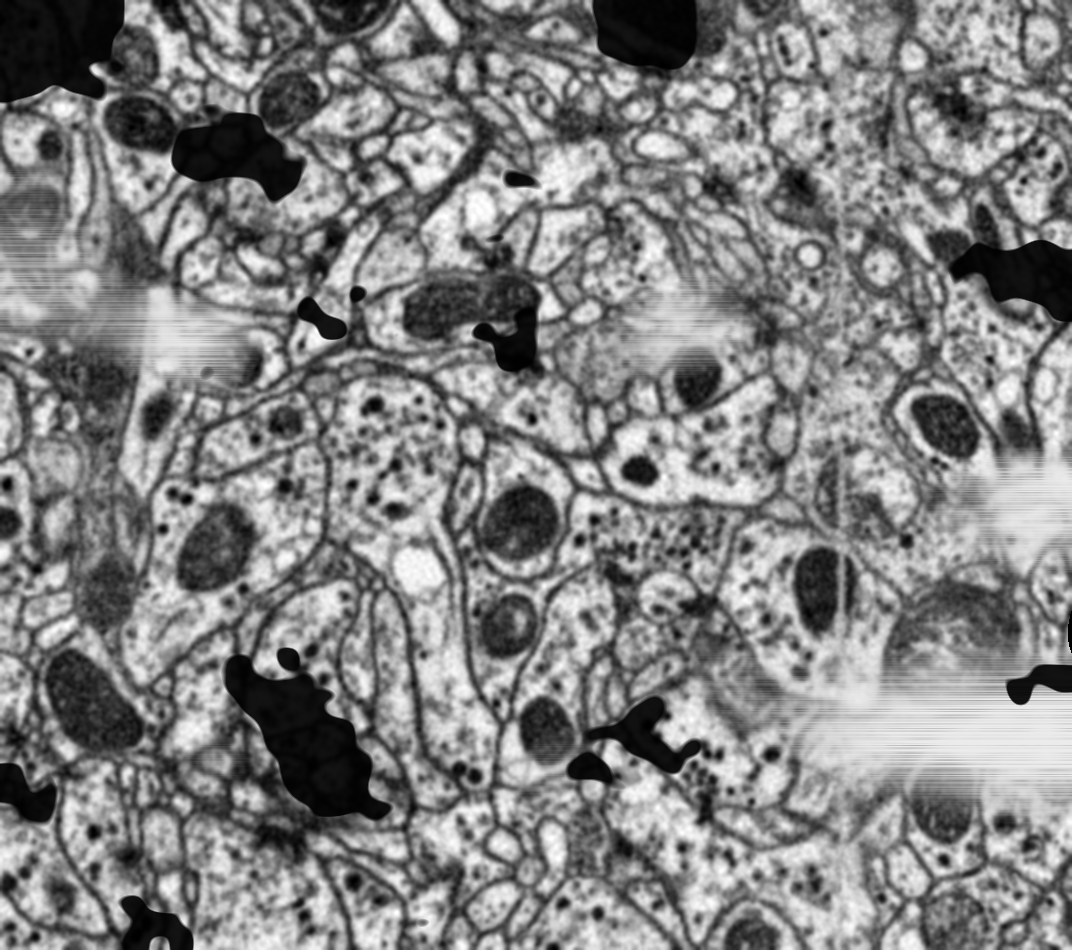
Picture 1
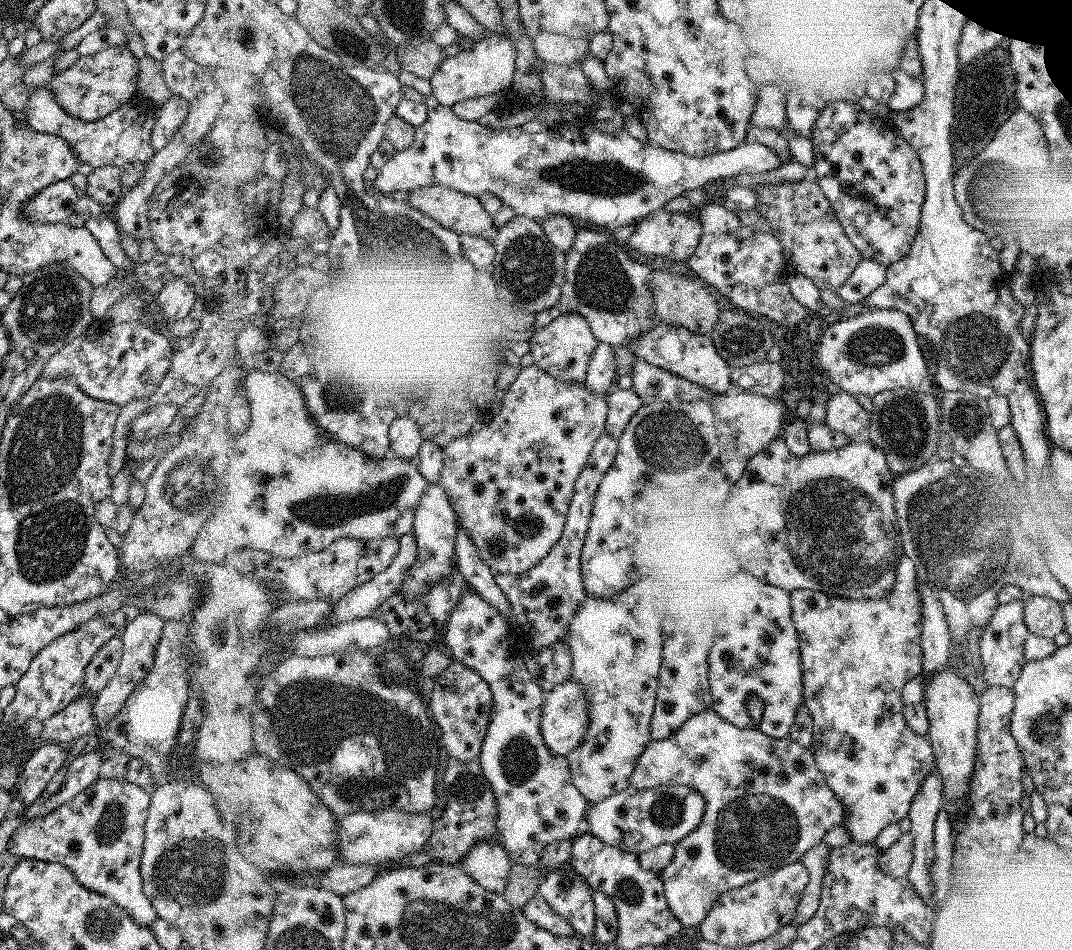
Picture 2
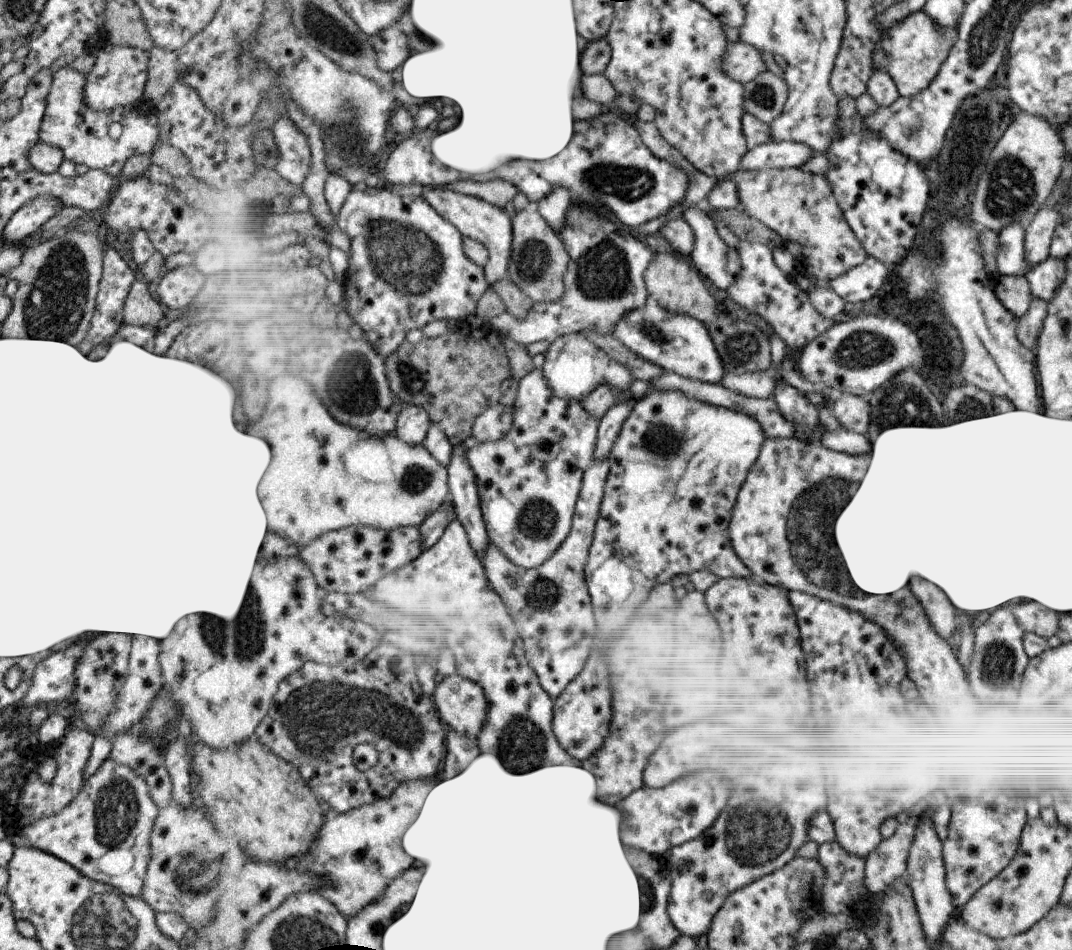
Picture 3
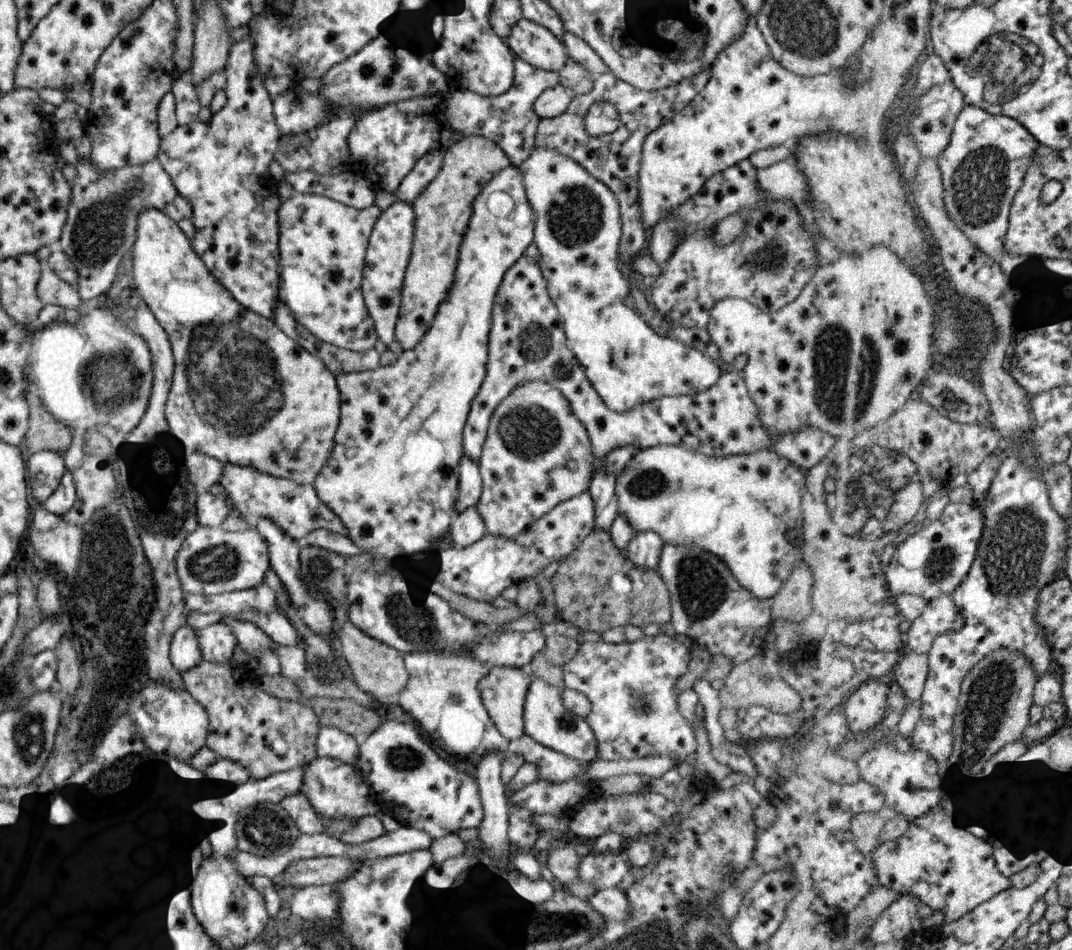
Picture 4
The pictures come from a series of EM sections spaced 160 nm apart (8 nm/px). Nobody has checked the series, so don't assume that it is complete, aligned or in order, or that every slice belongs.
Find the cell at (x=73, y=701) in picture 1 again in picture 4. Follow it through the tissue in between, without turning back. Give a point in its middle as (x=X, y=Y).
(x=101, y=223)

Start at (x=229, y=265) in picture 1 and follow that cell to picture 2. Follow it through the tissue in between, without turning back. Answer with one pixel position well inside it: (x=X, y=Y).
(x=870, y=276)

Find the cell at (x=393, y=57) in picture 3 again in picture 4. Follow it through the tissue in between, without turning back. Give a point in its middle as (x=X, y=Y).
(x=609, y=902)

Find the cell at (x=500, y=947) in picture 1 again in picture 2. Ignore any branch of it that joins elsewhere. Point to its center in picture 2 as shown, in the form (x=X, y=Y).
(x=539, y=910)

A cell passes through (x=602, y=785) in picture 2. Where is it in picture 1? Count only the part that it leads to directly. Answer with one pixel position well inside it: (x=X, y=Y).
(x=392, y=715)

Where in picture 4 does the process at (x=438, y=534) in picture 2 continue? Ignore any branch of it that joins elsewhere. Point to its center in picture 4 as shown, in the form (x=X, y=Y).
(x=576, y=230)

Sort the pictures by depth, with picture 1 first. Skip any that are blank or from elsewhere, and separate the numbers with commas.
1, 4, 3, 2

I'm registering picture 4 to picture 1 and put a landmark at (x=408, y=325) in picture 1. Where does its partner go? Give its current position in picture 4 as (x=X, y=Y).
(x=395, y=612)

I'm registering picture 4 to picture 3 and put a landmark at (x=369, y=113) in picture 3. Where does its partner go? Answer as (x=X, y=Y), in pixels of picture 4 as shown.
(x=668, y=851)

